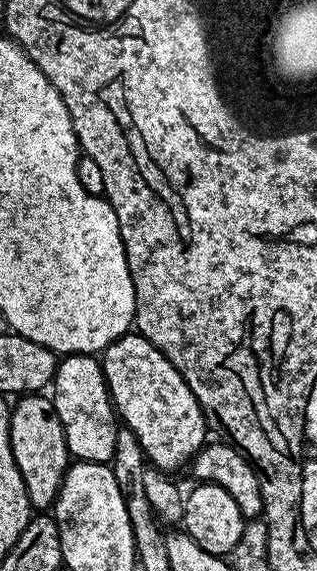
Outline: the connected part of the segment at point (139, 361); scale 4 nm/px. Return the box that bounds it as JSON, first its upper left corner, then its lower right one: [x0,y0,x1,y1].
[100,331,207,471]

